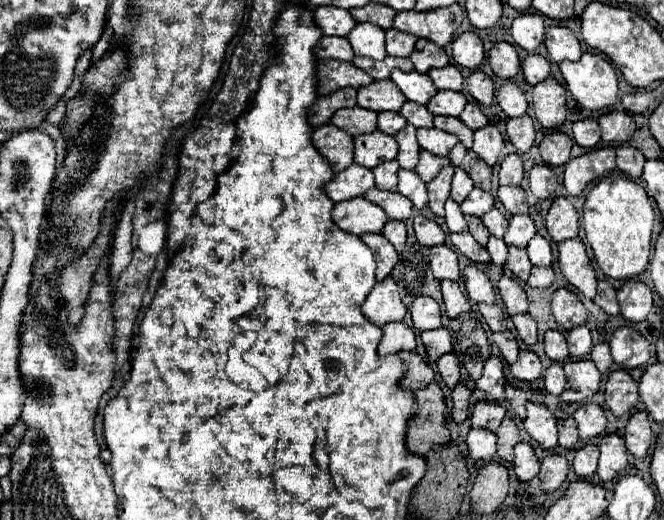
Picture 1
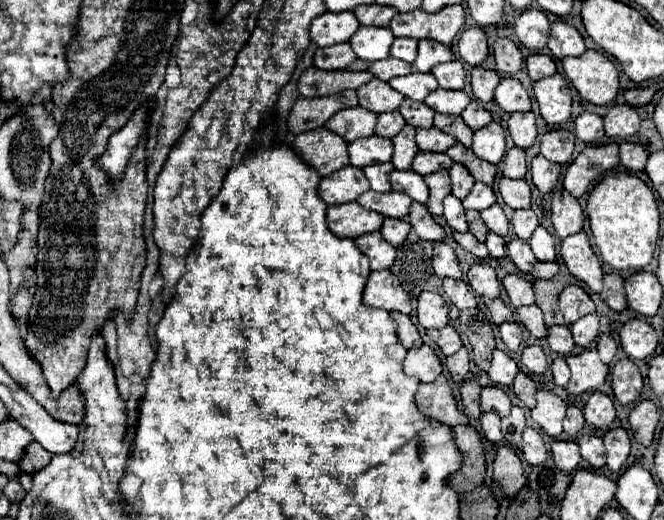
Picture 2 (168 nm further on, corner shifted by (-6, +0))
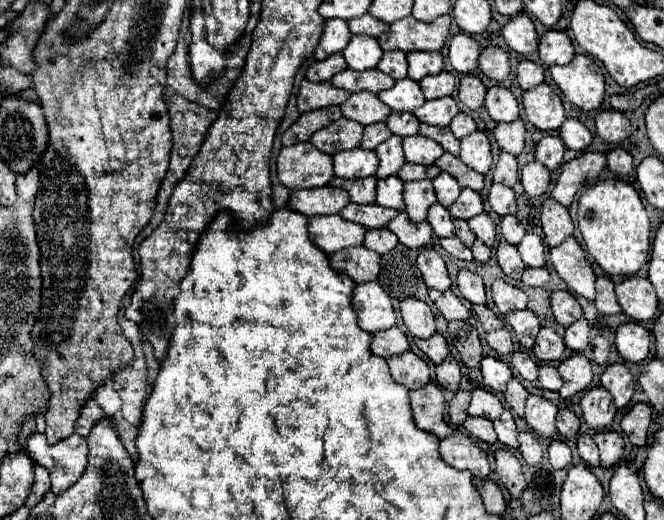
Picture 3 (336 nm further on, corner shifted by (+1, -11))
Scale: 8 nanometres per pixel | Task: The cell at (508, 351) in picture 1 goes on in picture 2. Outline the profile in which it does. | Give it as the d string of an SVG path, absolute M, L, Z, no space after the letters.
M503 322L499 326L499 334L501 334L501 340L505 342L505 346L511 352L519 350L519 344L521 344L521 326L517 322Z

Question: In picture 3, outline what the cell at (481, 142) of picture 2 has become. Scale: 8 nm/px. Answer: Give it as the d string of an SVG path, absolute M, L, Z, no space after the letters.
M474 131L472 135L464 137L460 141L460 159L474 171L486 175L492 165L492 151L488 137L482 131Z

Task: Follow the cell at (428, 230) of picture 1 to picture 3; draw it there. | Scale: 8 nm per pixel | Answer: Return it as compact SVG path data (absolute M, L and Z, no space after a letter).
M404 211L388 223L388 229L394 231L400 243L410 249L424 249L432 239L432 227L428 223L412 223Z

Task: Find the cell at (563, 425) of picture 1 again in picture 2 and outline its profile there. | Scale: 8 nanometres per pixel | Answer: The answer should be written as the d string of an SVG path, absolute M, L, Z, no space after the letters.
M569 406L567 408L567 416L565 416L565 422L563 422L563 428L565 428L565 434L567 436L571 436L571 438L575 438L579 432L581 432L581 428L585 426L585 418L583 418L583 412L577 408L577 406Z

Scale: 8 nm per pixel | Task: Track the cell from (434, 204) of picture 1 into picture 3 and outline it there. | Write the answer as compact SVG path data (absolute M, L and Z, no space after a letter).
M424 179L424 181L406 183L404 201L406 201L406 213L414 223L426 221L430 205L436 203L436 191L432 187L432 181Z

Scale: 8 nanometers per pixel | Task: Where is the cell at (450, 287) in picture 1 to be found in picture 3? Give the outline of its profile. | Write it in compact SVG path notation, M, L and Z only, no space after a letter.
M430 291L430 299L436 303L436 307L440 309L440 313L444 315L446 321L454 321L454 319L468 319L470 317L470 311L468 307L452 293L452 291Z

